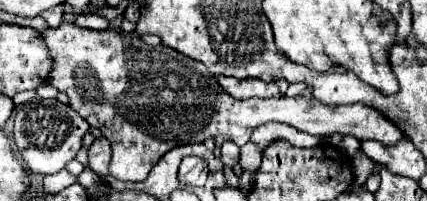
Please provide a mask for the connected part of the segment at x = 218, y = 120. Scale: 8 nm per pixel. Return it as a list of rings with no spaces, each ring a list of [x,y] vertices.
[[[62,21],[58,27],[48,27],[42,33],[50,55],[54,59],[54,67],[50,71],[50,83],[68,95],[70,107],[84,117],[92,127],[98,127],[102,135],[112,143],[112,163],[110,173],[116,179],[124,181],[144,181],[150,173],[150,169],[156,165],[156,161],[168,153],[174,147],[186,145],[186,143],[204,143],[208,137],[224,135],[226,139],[234,141],[238,147],[250,141],[250,133],[254,127],[268,123],[268,121],[282,121],[288,123],[300,131],[306,131],[310,135],[328,137],[332,133],[352,135],[358,141],[374,139],[384,145],[398,143],[404,139],[404,131],[400,127],[394,127],[390,119],[384,119],[376,109],[354,103],[354,105],[322,105],[316,101],[310,93],[310,89],[304,89],[304,93],[296,97],[282,95],[280,99],[246,99],[238,101],[232,99],[216,81],[216,77],[206,69],[204,63],[196,59],[188,59],[180,55],[176,49],[158,45],[152,47],[146,41],[142,41],[138,35],[122,35],[122,31],[106,29],[106,31],[92,31],[84,27],[76,27],[68,21]]]

